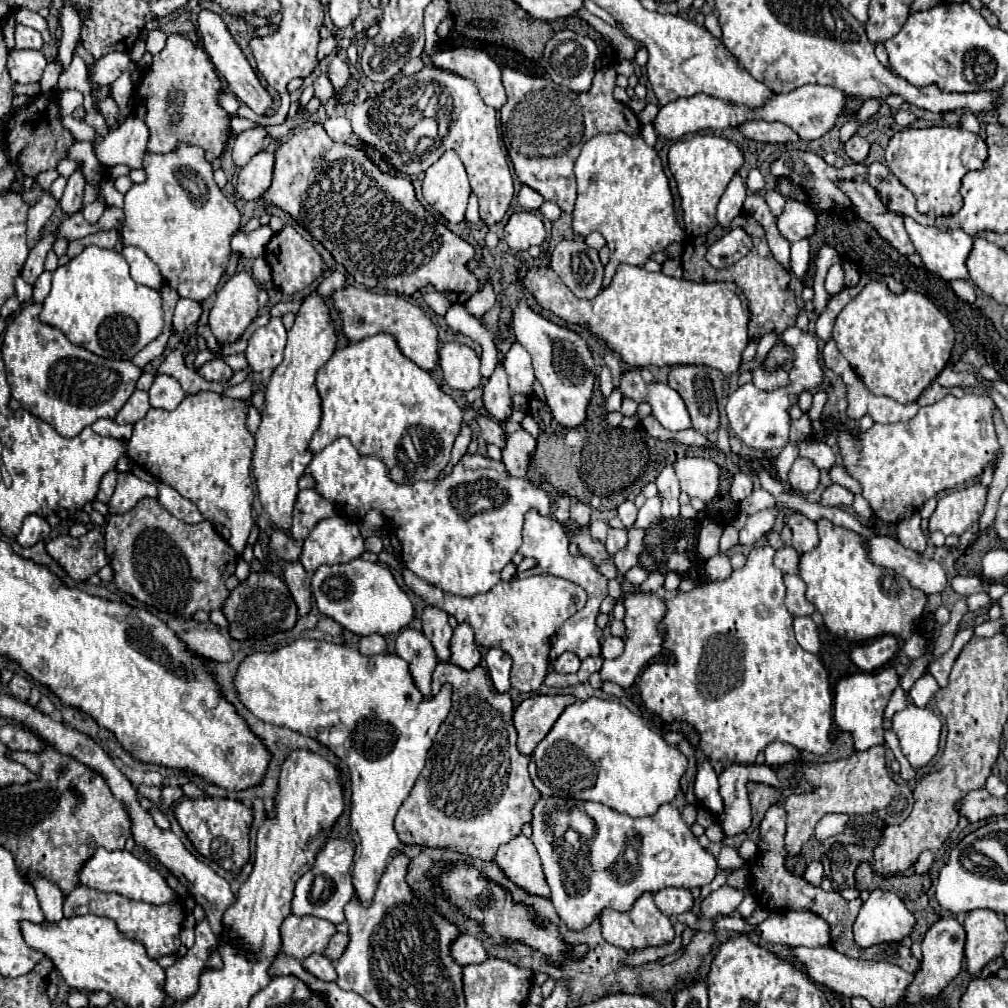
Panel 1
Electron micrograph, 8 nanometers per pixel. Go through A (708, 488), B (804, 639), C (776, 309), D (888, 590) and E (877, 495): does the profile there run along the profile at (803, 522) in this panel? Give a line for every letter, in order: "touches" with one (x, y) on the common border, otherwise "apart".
A: apart
B: apart
C: apart
D: touches (818, 540)
E: apart

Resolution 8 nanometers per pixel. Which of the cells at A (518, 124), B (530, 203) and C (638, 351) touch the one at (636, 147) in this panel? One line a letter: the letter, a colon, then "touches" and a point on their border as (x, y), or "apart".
A: touches (579, 155)
B: apart
C: touches (618, 266)

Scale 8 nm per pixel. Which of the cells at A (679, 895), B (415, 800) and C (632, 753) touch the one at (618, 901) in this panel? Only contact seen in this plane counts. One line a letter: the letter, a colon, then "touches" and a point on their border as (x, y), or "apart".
A: touches (672, 886)
B: touches (531, 809)
C: touches (621, 812)

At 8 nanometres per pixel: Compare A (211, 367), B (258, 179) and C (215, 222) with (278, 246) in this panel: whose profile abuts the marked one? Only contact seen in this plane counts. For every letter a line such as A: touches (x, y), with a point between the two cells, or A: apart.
A: apart
B: apart
C: apart

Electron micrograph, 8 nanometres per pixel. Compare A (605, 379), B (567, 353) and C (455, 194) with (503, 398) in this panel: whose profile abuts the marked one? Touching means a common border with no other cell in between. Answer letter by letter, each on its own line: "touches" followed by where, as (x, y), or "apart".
A: apart
B: apart
C: apart

